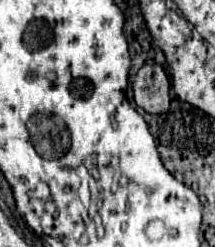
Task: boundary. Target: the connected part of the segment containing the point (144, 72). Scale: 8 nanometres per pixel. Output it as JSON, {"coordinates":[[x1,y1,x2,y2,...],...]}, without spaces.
{"coordinates":[[144,65,134,83,134,101,140,109,144,109,150,115,162,115,170,107,170,79,162,65]]}

